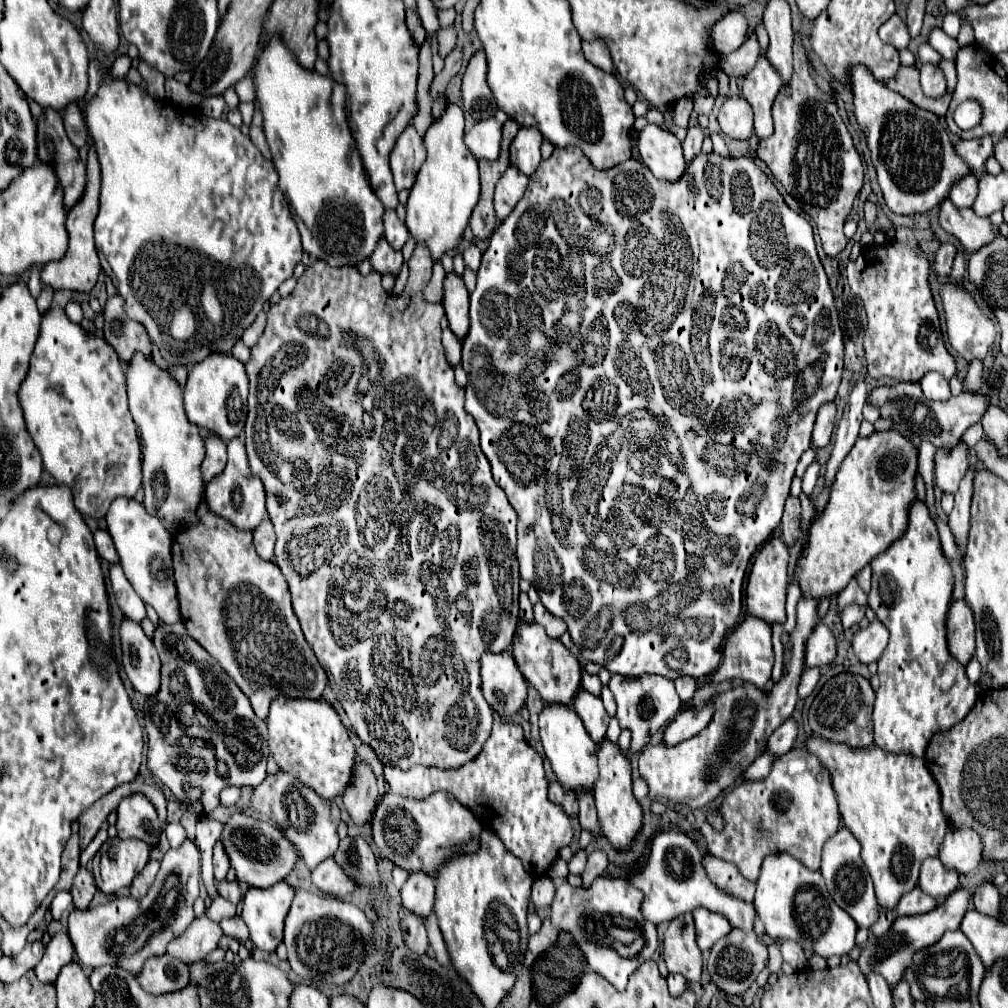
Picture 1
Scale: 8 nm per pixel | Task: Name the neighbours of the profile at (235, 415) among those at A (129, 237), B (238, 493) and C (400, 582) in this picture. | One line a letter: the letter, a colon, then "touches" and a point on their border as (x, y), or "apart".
A: touches (208, 356)
B: touches (233, 438)
C: touches (247, 399)

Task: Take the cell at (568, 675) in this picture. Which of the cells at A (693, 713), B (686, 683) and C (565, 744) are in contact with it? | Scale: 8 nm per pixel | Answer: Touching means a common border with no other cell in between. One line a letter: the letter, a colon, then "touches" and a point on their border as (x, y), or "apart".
A: apart
B: apart
C: touches (559, 705)

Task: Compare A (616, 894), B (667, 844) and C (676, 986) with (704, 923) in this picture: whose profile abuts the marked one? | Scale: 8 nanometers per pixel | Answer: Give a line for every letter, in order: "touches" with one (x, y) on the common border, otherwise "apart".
A: apart
B: touches (716, 912)
C: apart

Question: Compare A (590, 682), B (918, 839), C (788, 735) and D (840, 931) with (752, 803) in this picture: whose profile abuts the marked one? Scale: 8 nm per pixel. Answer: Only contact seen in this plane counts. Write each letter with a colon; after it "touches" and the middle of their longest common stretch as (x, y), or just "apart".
A: apart
B: touches (831, 780)
C: touches (784, 753)
D: touches (786, 854)

